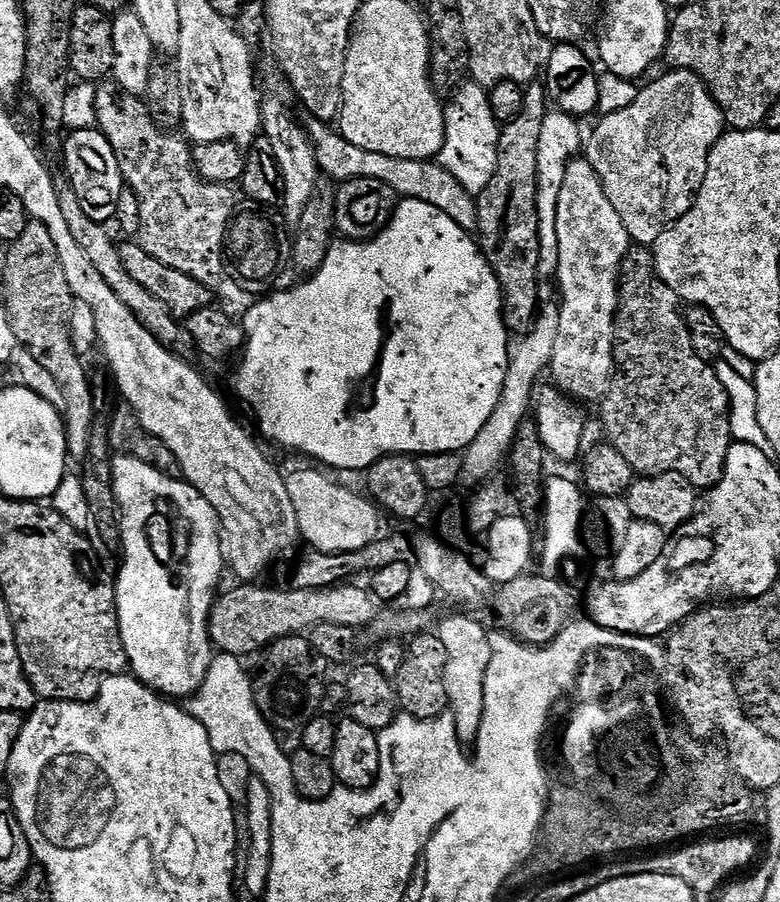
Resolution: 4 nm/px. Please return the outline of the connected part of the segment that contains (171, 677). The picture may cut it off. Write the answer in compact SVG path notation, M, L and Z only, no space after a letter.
M124 454L111 461L113 494L116 496L116 507L118 509L118 523L120 527L120 545L124 550L124 565L119 565L116 578L116 613L118 614L118 626L120 627L120 648L122 649L123 659L130 669L131 675L154 692L160 693L165 698L187 698L193 695L200 688L208 673L208 667L214 655L214 645L208 633L208 619L212 613L213 606L216 605L216 597L221 591L220 579L226 572L226 548L222 543L222 529L220 522L216 518L216 512L198 494L198 490L192 487L187 480L175 478L171 480L167 471L160 471L154 466L146 465L131 454Z

